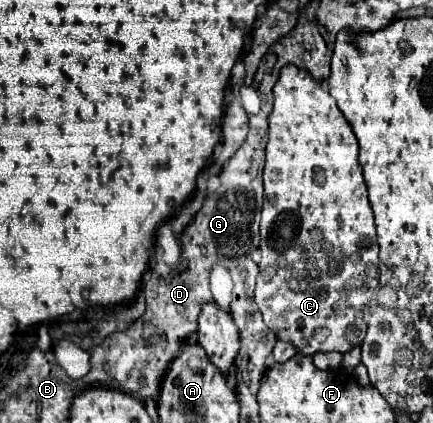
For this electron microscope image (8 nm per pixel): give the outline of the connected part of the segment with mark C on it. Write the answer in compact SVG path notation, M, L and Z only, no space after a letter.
M292 64L282 68L274 86L274 110L268 122L264 208L260 220L262 258L258 264L256 304L266 326L278 340L292 344L298 352L306 356L318 352L344 354L364 340L380 276L380 248L362 166L358 162L358 142L326 86Z

